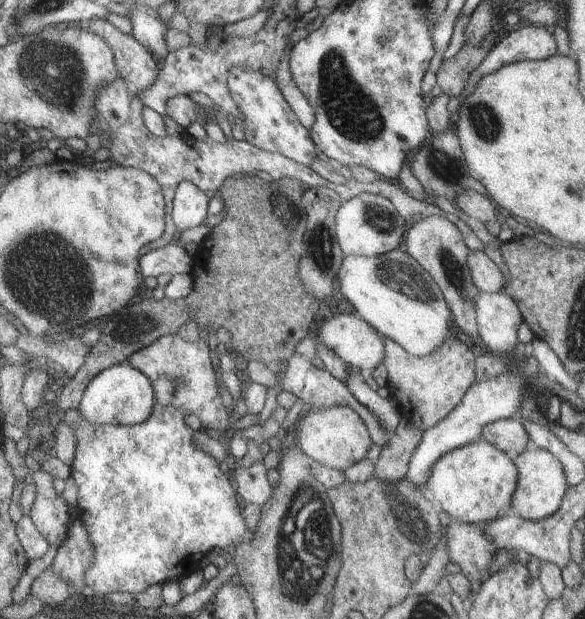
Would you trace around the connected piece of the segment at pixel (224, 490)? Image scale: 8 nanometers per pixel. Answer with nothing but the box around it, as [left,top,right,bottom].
[63,404,254,595]

